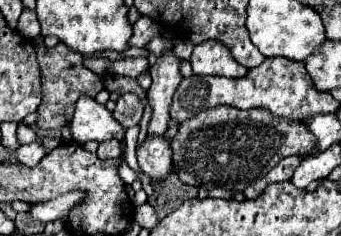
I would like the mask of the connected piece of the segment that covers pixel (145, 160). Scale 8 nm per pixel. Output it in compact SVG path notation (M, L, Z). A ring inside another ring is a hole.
M147 137L137 147L137 161L151 179L161 179L171 171L171 147L165 137Z

